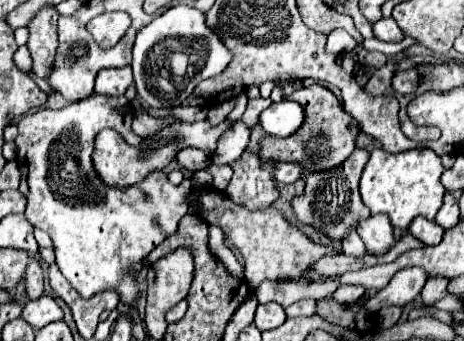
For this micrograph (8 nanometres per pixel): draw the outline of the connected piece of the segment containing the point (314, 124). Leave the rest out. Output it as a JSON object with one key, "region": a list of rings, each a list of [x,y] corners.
{"region":[[[311,84],[311,86],[295,90],[291,94],[291,100],[299,102],[305,108],[305,122],[293,136],[275,138],[275,140],[265,138],[261,142],[261,150],[259,150],[261,160],[265,160],[265,162],[271,162],[271,160],[299,162],[309,172],[335,168],[343,160],[347,160],[347,156],[355,150],[355,136],[359,132],[359,124],[357,124],[357,120],[353,120],[349,114],[343,112],[337,96],[321,84]]]}

